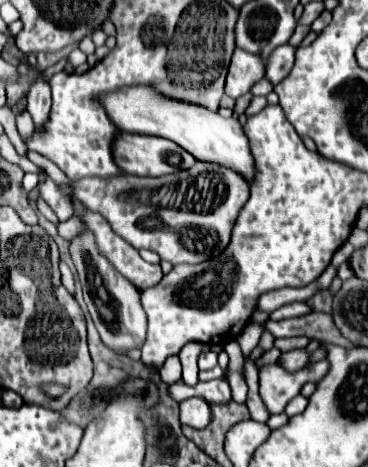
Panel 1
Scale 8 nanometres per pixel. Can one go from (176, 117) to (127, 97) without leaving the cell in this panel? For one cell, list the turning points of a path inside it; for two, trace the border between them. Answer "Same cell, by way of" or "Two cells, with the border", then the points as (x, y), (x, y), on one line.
Same cell, by way of (152, 107)

